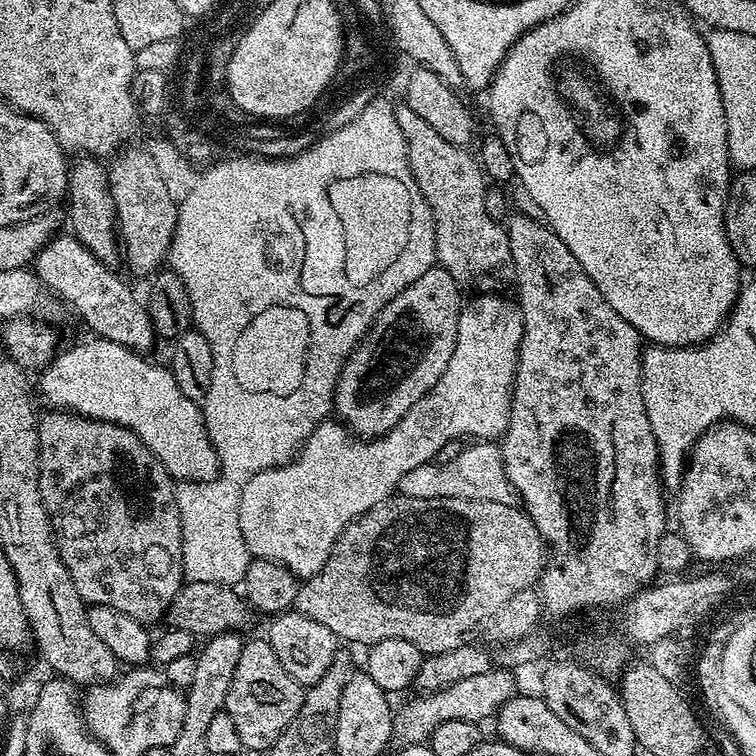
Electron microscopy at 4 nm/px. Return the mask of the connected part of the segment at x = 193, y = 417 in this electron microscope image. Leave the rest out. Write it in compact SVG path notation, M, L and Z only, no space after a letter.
M88 339L92 340L53 355L52 363L39 373L40 396L48 403L47 407L130 429L142 438L142 442L146 442L158 462L166 466L173 481L216 479L220 471L220 457L214 440L212 444L204 429L201 405L178 390L171 371L118 342Z

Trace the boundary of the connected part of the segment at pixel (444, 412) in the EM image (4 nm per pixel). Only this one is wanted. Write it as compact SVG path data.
M476 294L473 297L469 304L467 301L461 307L460 317L458 318L458 338L454 346L454 354L450 354L450 362L446 366L442 378L438 378L436 385L410 409L406 414L406 418L402 418L402 422L398 422L398 426L391 428L385 436L368 439L353 434L339 419L321 419L314 431L308 435L308 439L304 441L304 447L296 453L291 462L282 464L278 468L267 468L266 471L259 472L257 476L250 478L250 482L246 482L246 486L240 495L240 529L242 530L242 538L248 547L249 557L257 560L277 560L279 564L287 566L298 578L314 576L326 566L326 560L330 558L331 548L342 534L344 528L352 520L356 520L362 514L366 514L371 508L378 506L381 502L387 500L389 496L393 495L399 489L396 487L403 482L404 476L410 475L412 471L413 475L417 470L431 465L435 455L438 454L438 450L441 450L442 446L446 445L446 443L451 440L463 441L467 438L466 436L472 436L468 438L475 438L480 442L492 442L497 438L503 437L504 431L508 428L508 415L512 409L512 383L516 380L516 363L520 353L524 323L522 322L519 303L515 299L507 300L507 295L504 294Z

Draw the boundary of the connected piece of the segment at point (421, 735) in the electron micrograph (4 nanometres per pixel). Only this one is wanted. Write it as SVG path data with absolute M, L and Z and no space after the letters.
M496 666L491 671L462 678L461 681L446 685L436 691L425 691L417 694L409 704L395 709L392 717L392 738L397 745L428 744L434 730L442 726L442 722L470 722L483 725L484 720L491 721L499 713L509 698L517 695L516 680L507 667Z

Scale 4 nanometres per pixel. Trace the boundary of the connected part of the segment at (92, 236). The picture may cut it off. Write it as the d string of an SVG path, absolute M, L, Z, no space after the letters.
M77 155L68 166L68 220L72 223L71 235L76 236L98 258L109 266L119 265L122 260L122 245L116 227L116 207L110 194L107 167L93 156Z

